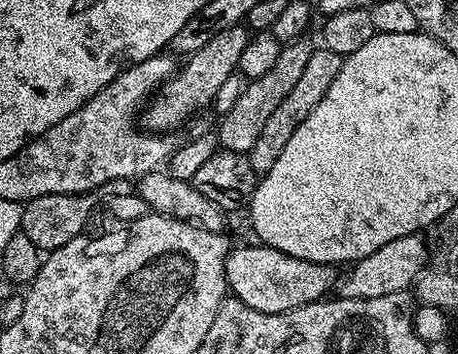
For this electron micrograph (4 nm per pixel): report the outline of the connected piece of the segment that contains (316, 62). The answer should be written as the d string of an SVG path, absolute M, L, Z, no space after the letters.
M323 47L313 48L306 68L303 69L302 76L298 78L298 84L291 89L290 95L286 95L286 99L282 99L282 103L278 103L274 115L270 115L266 127L262 127L258 139L254 142L254 147L246 155L250 167L256 174L266 174L270 171L270 167L274 167L278 155L282 155L282 151L286 148L286 142L290 140L290 135L294 135L294 131L298 131L302 119L306 119L306 115L310 115L310 111L314 111L314 107L318 107L318 103L322 103L326 91L330 91L330 83L334 83L338 71L342 71L343 62L344 58L339 57L334 51Z

